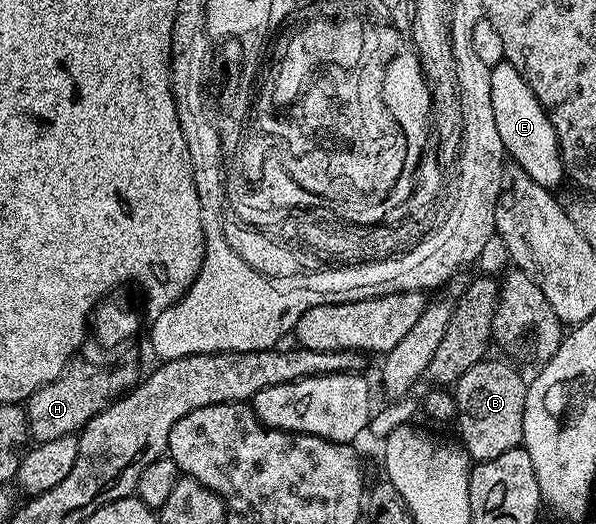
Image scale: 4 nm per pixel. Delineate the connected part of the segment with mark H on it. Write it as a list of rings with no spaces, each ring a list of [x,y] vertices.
[[[85,361],[78,362],[59,379],[36,389],[36,393],[25,400],[26,419],[30,422],[30,435],[35,444],[56,441],[56,437],[81,432],[88,420],[99,415],[115,399],[125,395],[140,379],[137,369],[130,363],[114,367],[111,371],[102,371],[106,369],[99,369]]]

